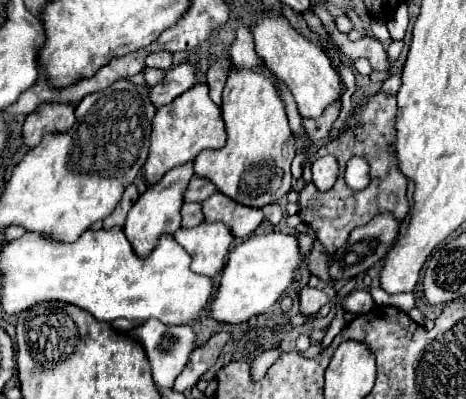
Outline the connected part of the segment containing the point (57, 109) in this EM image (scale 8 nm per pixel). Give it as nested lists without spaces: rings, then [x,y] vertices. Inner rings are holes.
[[[44,104],[36,114],[30,114],[24,122],[22,140],[28,148],[40,144],[44,134],[68,132],[74,124],[74,106],[72,104]]]

